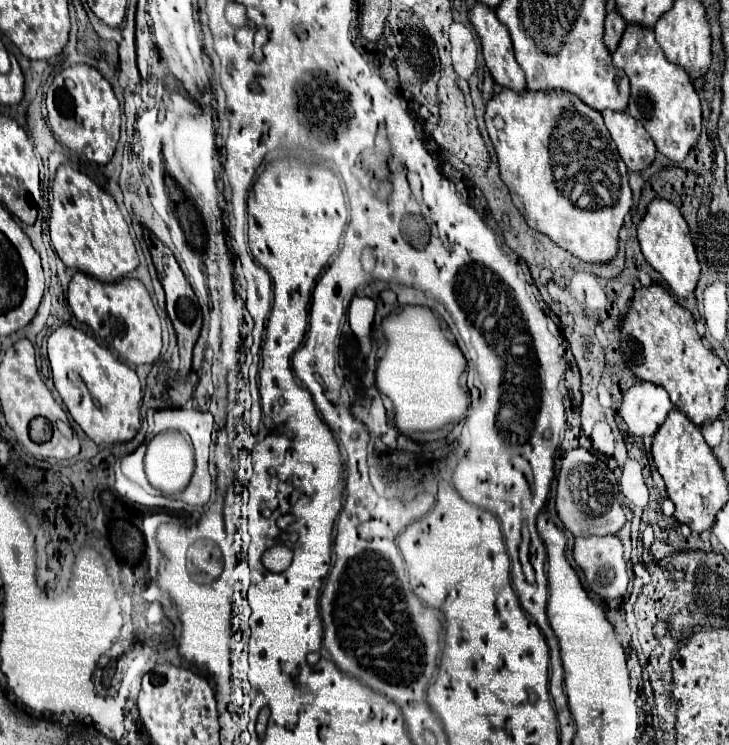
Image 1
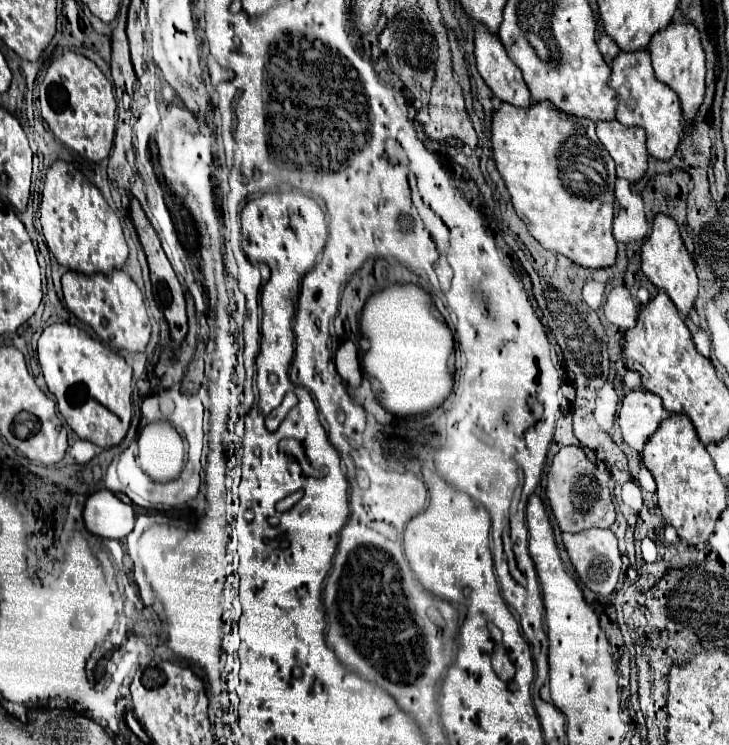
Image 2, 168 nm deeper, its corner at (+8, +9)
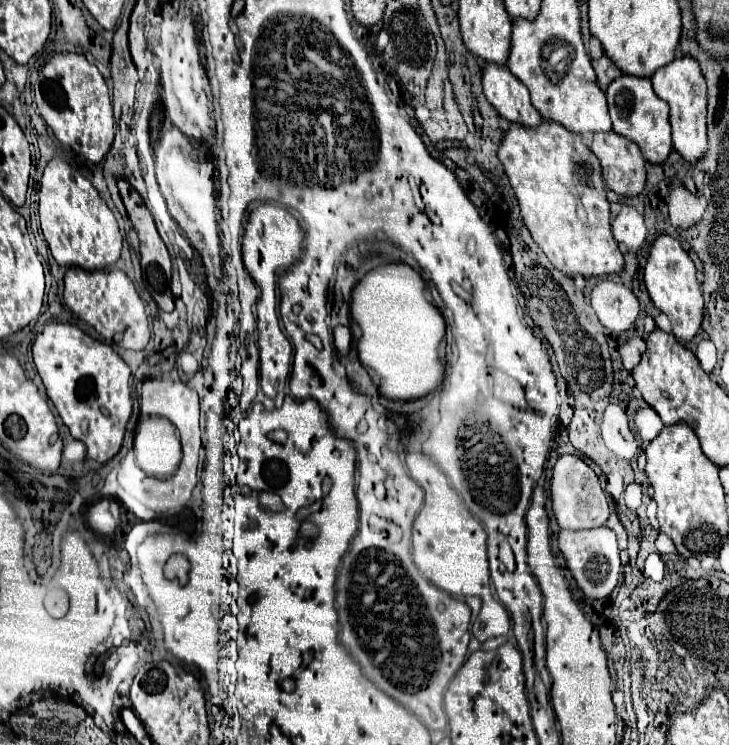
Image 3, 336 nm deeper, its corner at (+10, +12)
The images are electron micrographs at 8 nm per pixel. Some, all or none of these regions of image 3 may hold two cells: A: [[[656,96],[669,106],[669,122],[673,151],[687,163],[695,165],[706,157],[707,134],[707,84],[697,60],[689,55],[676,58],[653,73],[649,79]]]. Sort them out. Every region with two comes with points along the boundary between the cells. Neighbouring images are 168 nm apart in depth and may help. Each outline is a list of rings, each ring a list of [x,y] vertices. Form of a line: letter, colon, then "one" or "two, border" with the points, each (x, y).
A: one

